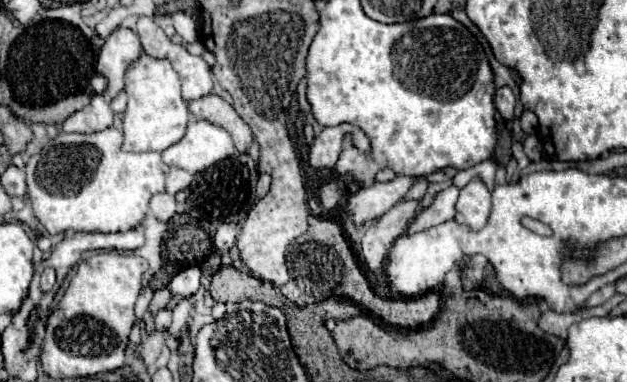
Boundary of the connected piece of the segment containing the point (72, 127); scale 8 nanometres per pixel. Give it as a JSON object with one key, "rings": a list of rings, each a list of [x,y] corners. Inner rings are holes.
{"rings":[[[93,95],[91,103],[73,113],[65,123],[61,125],[61,131],[65,133],[97,133],[113,125],[113,111],[109,109],[109,103],[103,99],[103,95]]]}

